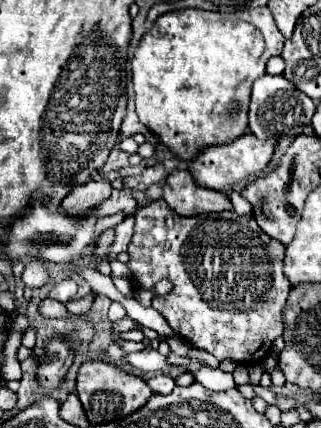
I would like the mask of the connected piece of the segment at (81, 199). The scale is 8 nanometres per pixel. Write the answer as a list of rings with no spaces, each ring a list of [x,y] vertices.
[[[106,178],[90,180],[86,184],[74,186],[70,194],[62,200],[62,208],[72,216],[80,216],[90,208],[94,208],[96,204],[100,204],[102,200],[106,200],[110,192],[112,192],[112,184]]]

